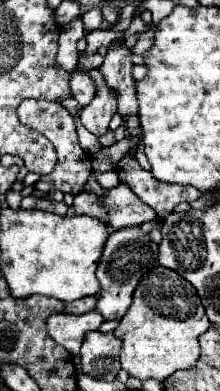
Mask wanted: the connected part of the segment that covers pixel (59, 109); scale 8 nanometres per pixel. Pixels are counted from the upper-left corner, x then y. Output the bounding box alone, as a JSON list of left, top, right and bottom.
[17,98,93,194]

